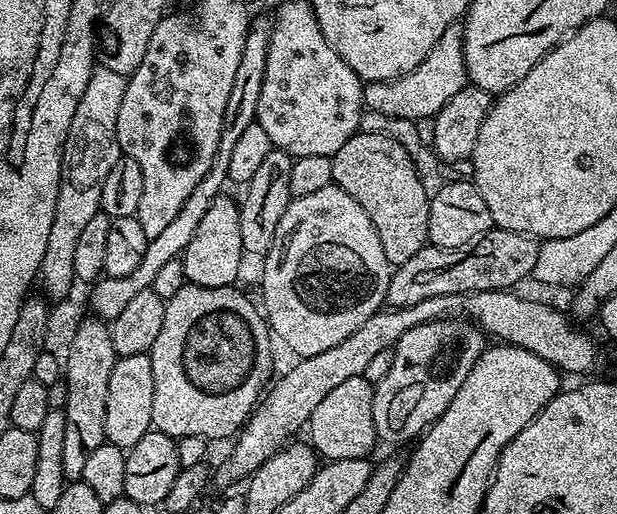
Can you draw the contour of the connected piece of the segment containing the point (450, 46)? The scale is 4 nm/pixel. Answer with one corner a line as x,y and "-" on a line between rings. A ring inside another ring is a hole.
461,22
448,25
448,29
444,29
440,41
436,41
436,45
432,45
428,57
424,57
424,61
420,61
420,65
416,65
416,69
412,69
395,79
381,79
375,83
366,83
362,89
362,101
365,110
384,113
384,117
402,117
415,121
433,120
434,116
440,113
440,109
444,109
444,105
448,105
448,101
452,101
452,97
456,97
456,93
460,93
460,89
468,86
464,63
463,28

